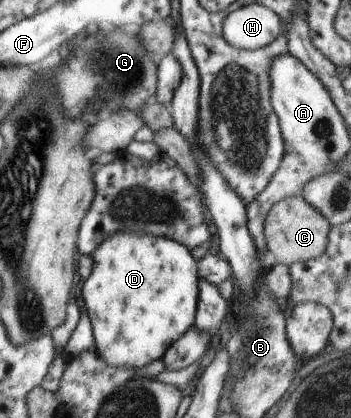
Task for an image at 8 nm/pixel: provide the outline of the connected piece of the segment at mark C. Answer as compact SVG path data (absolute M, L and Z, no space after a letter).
M303 196L287 197L273 205L264 221L265 243L272 262L291 267L294 263L309 261L325 253L332 226Z

